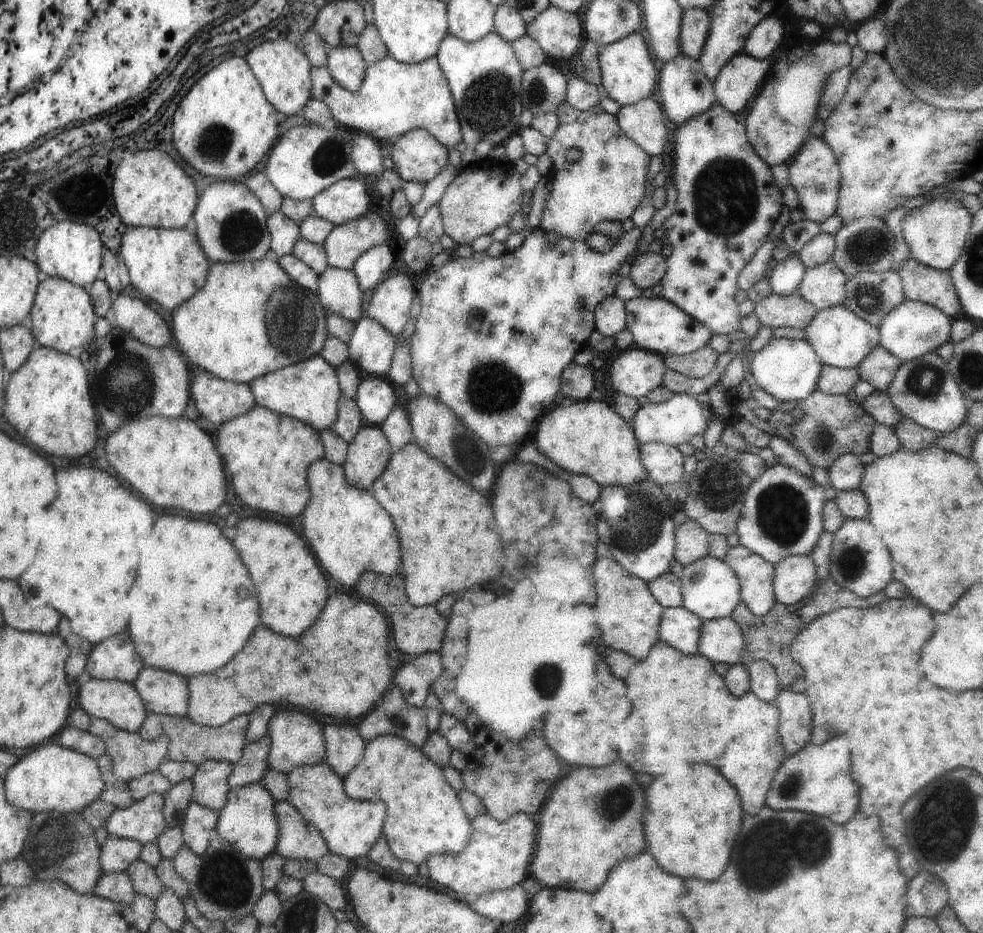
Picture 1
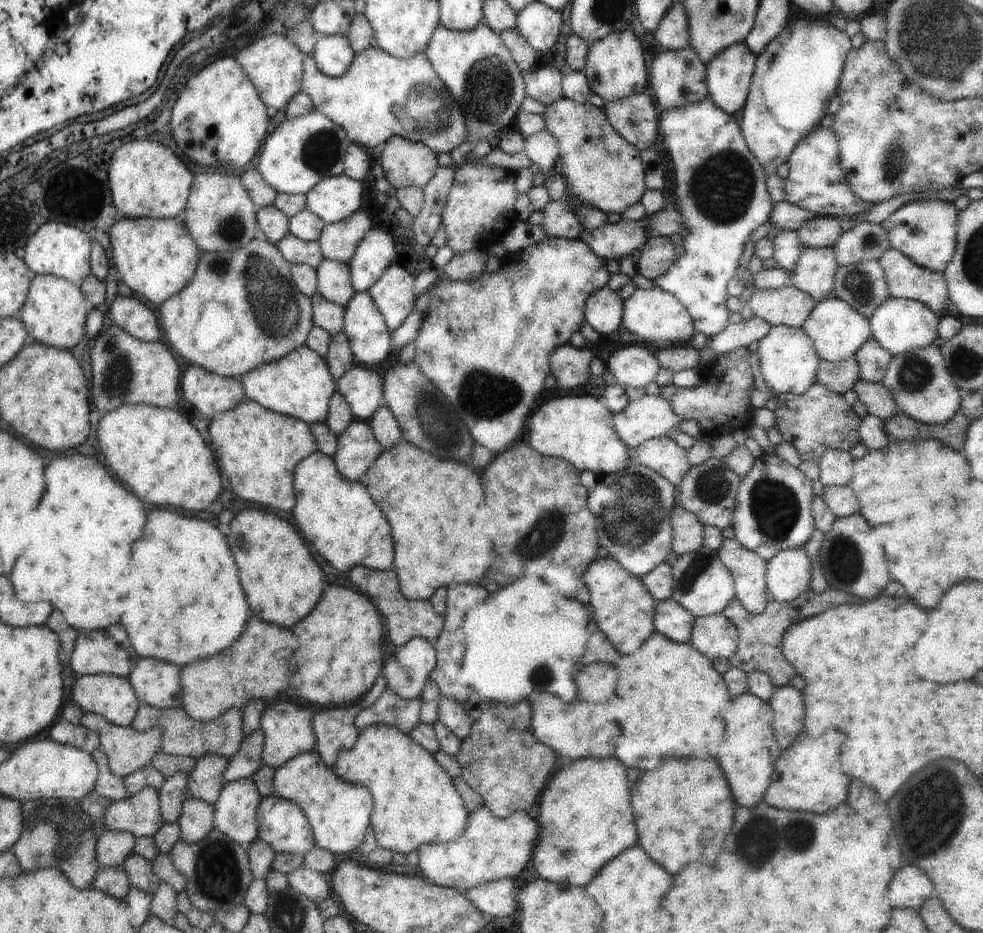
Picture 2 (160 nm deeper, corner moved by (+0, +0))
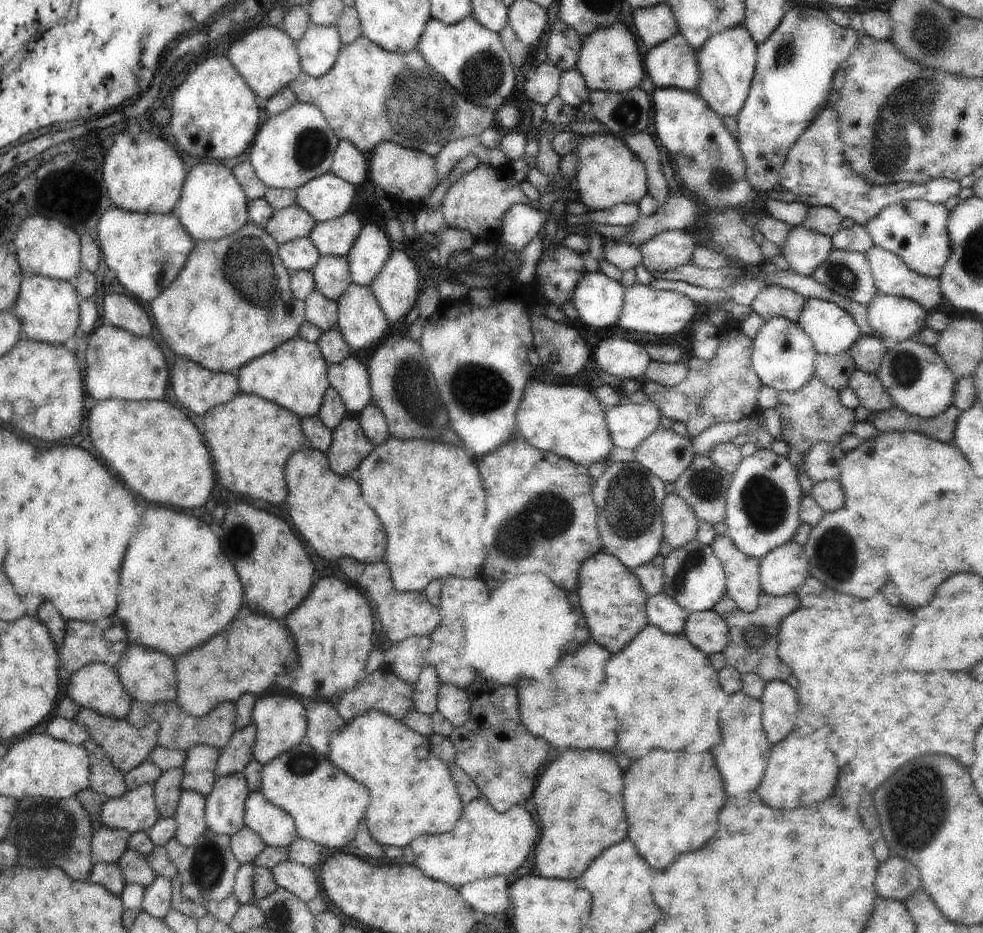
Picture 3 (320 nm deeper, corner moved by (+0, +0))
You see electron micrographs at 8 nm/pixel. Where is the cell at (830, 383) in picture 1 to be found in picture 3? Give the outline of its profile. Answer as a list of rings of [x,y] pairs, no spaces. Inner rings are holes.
[[[847,351],[838,355],[820,355],[815,358],[815,376],[838,392],[848,386],[855,364]]]

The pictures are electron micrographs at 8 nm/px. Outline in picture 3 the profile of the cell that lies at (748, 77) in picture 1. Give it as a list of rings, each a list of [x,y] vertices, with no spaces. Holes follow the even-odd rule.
[[[742,24],[711,36],[696,52],[700,71],[696,92],[718,116],[737,118],[755,73],[757,42]]]

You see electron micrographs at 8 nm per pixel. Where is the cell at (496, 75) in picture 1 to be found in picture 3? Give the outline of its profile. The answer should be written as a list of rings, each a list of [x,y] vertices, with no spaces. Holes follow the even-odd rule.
[[[472,15],[454,24],[446,24],[438,19],[429,20],[415,49],[425,58],[430,68],[442,73],[469,102],[496,112],[514,92],[516,74],[500,35],[487,29]]]

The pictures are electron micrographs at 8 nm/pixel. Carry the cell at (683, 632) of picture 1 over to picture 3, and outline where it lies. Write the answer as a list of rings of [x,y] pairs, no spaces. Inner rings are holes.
[[[663,592],[649,596],[646,612],[649,625],[657,626],[662,632],[670,634],[682,633],[689,615],[673,597]]]

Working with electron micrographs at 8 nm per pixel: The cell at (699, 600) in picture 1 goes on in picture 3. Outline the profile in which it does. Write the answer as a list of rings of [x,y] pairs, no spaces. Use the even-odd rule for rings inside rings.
[[[691,540],[684,546],[672,551],[664,557],[665,581],[663,593],[673,597],[684,610],[690,613],[707,611],[726,594],[726,575],[723,564],[714,556],[711,546],[698,540]]]

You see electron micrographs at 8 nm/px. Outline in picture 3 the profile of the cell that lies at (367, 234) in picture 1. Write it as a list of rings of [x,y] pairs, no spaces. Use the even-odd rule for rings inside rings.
[[[345,212],[336,219],[317,223],[309,237],[322,255],[346,256],[357,240],[360,226],[356,214]]]

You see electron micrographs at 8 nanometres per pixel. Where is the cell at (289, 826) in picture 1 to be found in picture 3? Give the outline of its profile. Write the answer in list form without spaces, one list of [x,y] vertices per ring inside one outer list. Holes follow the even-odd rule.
[[[260,790],[251,792],[245,804],[245,827],[257,832],[265,846],[288,847],[297,837],[293,817],[272,804]]]

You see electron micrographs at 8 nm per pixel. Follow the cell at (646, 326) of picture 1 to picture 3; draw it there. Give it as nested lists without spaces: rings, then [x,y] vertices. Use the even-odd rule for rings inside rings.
[[[635,282],[626,287],[625,308],[619,322],[622,328],[640,334],[674,334],[680,333],[693,320],[696,305],[687,295],[677,291],[657,290],[648,285]]]

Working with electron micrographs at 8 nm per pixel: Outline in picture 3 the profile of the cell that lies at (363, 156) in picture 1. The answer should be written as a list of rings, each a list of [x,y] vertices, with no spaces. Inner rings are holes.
[[[339,140],[330,172],[350,184],[360,186],[366,180],[367,158],[351,142]]]

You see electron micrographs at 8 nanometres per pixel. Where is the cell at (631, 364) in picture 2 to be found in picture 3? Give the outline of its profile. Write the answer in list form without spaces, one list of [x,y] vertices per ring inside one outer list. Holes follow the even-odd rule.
[[[620,336],[598,342],[593,355],[596,368],[622,380],[636,379],[651,361],[644,345]]]

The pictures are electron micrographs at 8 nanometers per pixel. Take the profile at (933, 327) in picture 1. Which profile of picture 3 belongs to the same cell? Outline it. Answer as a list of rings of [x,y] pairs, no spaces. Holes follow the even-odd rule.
[[[884,293],[867,304],[870,330],[888,344],[915,338],[925,328],[927,314],[927,310],[913,300]]]

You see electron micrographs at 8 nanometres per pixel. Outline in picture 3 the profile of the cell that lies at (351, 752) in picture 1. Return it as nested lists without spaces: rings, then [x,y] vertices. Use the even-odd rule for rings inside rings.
[[[332,700],[310,702],[306,718],[308,730],[303,742],[328,758],[329,736],[342,730],[345,720],[338,714]]]

